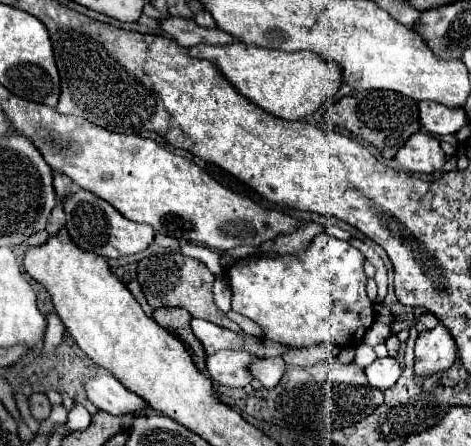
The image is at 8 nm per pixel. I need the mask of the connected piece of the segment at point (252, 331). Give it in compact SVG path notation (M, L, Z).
M228 312L228 318L230 320L234 320L242 330L244 330L244 334L248 334L248 336L258 336L258 338L262 338L264 334L262 334L262 328L258 326L258 324L254 324L250 318L246 318L246 316L242 316L242 314L238 314L238 312Z

